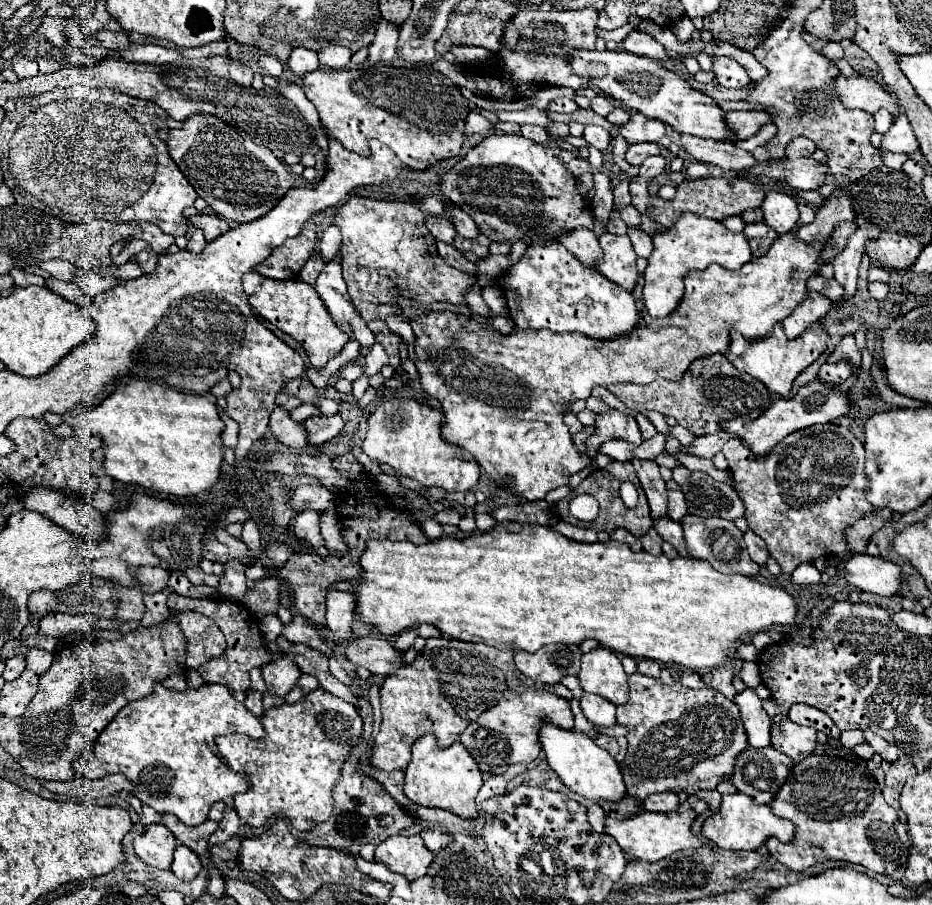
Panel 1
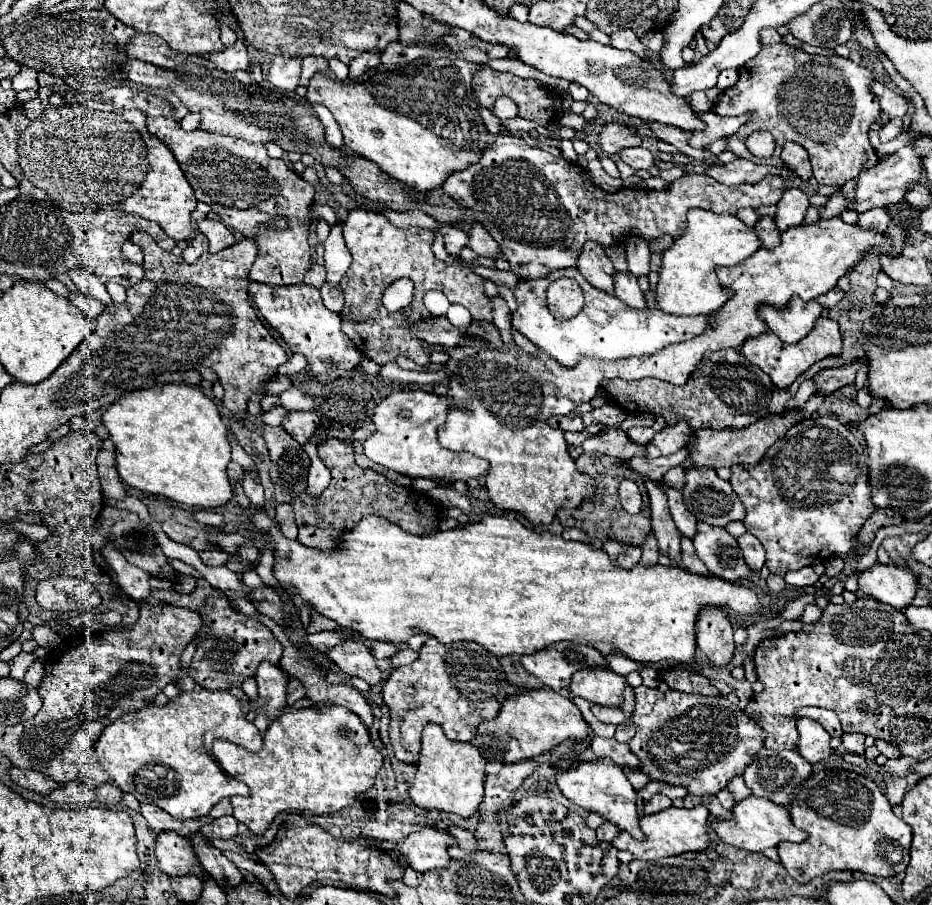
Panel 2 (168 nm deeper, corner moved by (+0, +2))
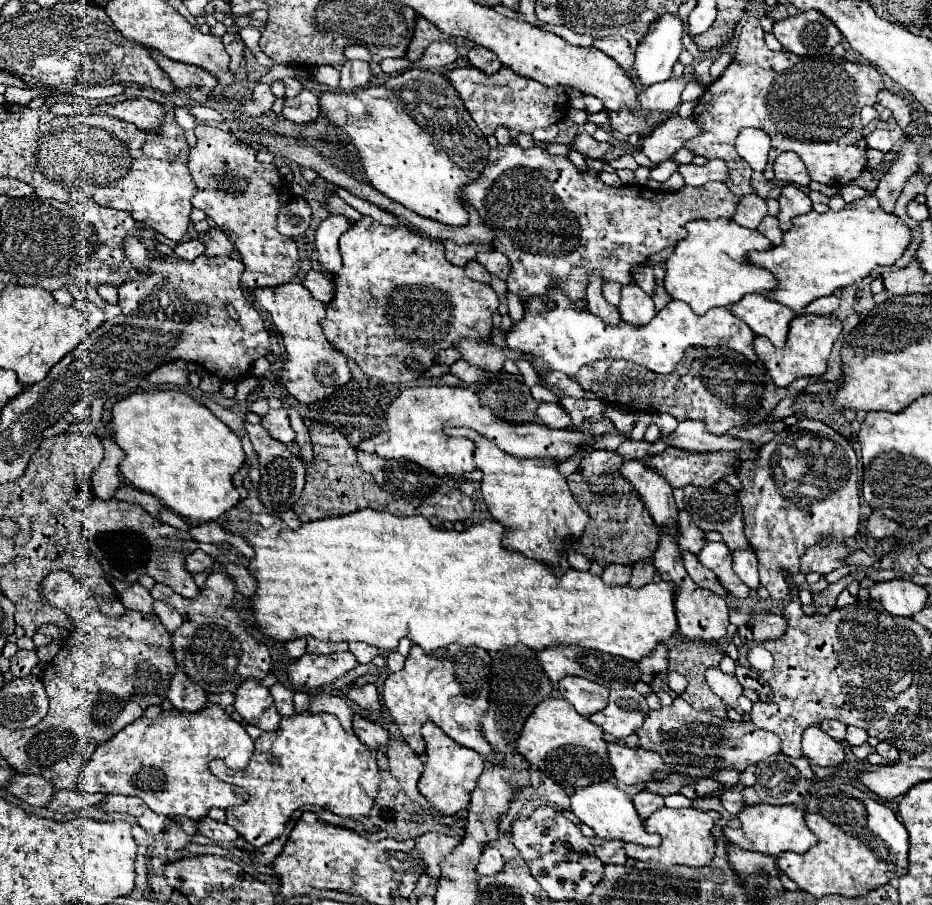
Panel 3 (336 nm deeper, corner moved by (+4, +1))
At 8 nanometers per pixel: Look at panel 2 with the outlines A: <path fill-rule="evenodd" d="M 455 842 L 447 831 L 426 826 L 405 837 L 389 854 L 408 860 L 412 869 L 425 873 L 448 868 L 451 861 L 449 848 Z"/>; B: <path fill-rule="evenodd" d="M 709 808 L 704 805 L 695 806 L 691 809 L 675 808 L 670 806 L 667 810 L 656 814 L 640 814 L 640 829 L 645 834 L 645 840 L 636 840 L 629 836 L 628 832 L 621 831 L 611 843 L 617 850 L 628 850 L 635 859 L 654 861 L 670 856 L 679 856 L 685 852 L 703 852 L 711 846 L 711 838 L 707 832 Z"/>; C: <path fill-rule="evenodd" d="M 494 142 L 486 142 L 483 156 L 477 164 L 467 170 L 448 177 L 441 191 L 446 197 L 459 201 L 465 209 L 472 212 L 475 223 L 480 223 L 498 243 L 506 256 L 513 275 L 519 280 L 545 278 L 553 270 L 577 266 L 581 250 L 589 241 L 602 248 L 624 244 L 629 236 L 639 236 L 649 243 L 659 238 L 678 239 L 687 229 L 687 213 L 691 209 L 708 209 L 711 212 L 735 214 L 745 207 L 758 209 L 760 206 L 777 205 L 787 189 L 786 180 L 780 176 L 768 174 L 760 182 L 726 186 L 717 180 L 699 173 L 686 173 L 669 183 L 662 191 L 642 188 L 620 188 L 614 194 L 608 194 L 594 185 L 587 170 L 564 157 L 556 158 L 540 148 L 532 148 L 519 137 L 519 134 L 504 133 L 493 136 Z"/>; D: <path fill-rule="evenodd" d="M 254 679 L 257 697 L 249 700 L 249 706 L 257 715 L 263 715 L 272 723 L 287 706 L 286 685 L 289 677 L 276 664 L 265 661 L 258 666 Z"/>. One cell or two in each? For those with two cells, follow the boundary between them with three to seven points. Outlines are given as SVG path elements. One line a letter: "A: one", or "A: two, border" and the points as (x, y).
A: one
B: one
C: one
D: one

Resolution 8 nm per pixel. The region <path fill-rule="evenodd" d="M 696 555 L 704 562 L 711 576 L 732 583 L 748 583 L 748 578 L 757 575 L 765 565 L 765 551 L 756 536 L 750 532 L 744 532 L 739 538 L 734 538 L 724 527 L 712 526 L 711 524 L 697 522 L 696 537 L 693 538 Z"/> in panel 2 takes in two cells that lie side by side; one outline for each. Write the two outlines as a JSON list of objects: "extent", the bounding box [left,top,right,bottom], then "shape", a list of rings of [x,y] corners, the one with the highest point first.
[{"extent":[693,522,753,583],"shape":[[[697,522],[696,537],[693,538],[696,555],[704,562],[711,576],[732,583],[748,583],[753,574],[741,556],[740,545],[724,527]]]},{"extent":[737,531,765,575],"shape":[[[748,531],[739,536],[737,544],[740,545],[741,556],[744,558],[744,563],[747,564],[749,571],[753,575],[757,575],[765,565],[765,551],[762,544],[756,536]]]}]

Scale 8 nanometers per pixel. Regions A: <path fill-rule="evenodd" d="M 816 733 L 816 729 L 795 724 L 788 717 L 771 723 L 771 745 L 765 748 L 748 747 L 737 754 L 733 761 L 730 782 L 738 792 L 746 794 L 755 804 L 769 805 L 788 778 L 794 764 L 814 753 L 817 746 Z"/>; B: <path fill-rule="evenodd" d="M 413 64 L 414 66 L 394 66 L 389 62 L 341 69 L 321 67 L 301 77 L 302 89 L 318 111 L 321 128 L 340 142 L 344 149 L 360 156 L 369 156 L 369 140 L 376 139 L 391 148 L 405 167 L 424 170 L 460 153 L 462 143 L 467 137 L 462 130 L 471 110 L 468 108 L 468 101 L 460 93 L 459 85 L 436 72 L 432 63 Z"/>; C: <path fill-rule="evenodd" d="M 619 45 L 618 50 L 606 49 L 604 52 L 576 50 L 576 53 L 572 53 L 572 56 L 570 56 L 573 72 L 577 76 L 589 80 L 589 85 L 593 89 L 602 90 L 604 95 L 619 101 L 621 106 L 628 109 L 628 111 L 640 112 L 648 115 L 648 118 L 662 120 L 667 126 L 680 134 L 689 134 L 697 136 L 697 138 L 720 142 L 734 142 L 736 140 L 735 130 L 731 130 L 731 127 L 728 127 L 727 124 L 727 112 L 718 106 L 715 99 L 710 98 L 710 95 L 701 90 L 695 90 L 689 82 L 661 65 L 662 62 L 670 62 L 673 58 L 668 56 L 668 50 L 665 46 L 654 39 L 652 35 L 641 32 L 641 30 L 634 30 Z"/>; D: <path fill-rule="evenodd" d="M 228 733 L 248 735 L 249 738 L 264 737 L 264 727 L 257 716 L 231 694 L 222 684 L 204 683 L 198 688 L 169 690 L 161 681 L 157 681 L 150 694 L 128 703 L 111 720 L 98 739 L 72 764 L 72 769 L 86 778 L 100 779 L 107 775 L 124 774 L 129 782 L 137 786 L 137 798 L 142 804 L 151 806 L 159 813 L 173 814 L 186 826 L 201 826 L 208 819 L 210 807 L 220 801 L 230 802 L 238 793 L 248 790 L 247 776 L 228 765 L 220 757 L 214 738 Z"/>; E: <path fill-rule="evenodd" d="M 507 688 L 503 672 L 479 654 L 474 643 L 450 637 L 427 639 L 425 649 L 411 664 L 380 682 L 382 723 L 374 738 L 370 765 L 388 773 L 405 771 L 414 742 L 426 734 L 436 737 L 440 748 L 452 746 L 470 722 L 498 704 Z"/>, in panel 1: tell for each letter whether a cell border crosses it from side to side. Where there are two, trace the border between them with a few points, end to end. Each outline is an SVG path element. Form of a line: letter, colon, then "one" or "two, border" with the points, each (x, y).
A: two, border (770, 745), (777, 751), (787, 755), (794, 763)
B: one
C: two, border (620, 48), (638, 55), (652, 57), (660, 63)
D: one
E: one

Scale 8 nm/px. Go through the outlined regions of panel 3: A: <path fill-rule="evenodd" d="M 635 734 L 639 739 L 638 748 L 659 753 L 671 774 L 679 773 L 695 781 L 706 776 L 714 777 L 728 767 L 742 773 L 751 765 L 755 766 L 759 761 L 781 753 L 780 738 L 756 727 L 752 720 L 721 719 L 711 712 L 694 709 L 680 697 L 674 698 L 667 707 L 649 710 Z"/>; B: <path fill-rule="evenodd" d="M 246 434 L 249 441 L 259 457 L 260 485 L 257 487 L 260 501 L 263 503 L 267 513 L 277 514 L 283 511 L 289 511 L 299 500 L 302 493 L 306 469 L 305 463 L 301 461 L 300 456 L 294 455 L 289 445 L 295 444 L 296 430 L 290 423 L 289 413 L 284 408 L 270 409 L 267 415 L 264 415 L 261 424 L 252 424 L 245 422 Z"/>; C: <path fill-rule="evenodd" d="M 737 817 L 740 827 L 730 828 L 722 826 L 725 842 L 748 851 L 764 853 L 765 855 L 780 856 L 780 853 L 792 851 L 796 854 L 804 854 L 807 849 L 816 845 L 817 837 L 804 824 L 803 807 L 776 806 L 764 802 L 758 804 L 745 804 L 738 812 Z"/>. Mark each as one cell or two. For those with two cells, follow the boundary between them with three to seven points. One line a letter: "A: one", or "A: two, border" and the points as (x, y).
A: one
B: two, border (261, 423), (261, 426), (272, 436), (288, 446)
C: one

